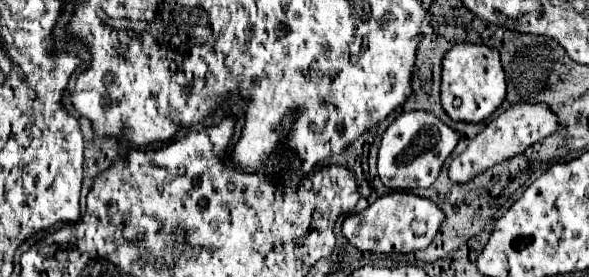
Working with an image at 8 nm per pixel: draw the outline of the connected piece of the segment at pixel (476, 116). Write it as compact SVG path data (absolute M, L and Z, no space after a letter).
M461 43L453 45L443 57L441 71L441 105L453 121L481 123L505 101L507 83L501 57L493 47Z

